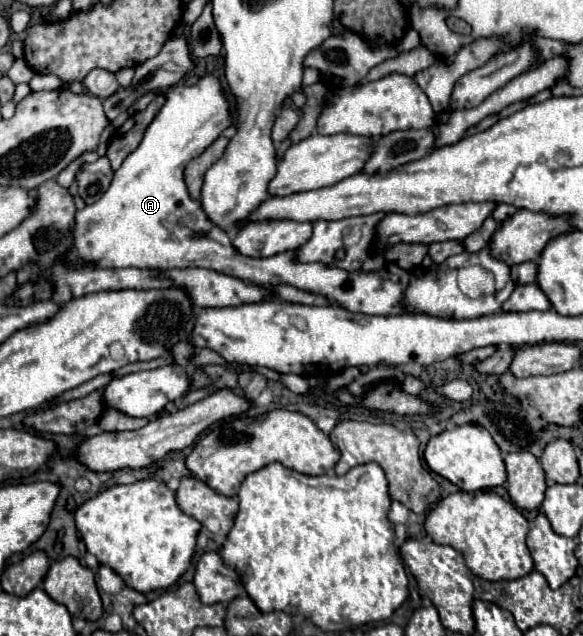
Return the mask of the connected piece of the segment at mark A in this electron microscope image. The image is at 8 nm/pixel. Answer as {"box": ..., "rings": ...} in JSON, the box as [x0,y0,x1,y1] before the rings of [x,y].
{"box":[59,75,409,315],"rings":[[[205,75],[199,79],[197,85],[175,85],[165,93],[167,101],[145,131],[145,137],[141,145],[123,161],[123,165],[115,171],[113,183],[107,189],[107,193],[93,205],[85,205],[81,211],[75,213],[73,221],[73,247],[69,247],[59,261],[63,261],[69,267],[85,267],[85,265],[97,265],[103,269],[119,269],[119,267],[137,267],[137,269],[187,269],[187,267],[203,267],[213,269],[237,279],[243,279],[247,283],[257,285],[293,285],[301,291],[317,293],[327,297],[331,303],[337,303],[351,313],[365,313],[365,315],[401,315],[407,313],[407,307],[403,305],[405,291],[409,287],[409,271],[401,269],[397,263],[387,263],[385,267],[377,271],[345,271],[339,267],[329,267],[325,263],[301,263],[297,259],[297,253],[285,251],[277,253],[273,257],[255,259],[241,255],[233,243],[229,241],[229,235],[213,225],[209,217],[205,215],[199,201],[191,199],[183,181],[183,171],[189,161],[199,157],[221,133],[231,125],[229,119],[229,103],[223,97],[221,83],[213,75]]]}

